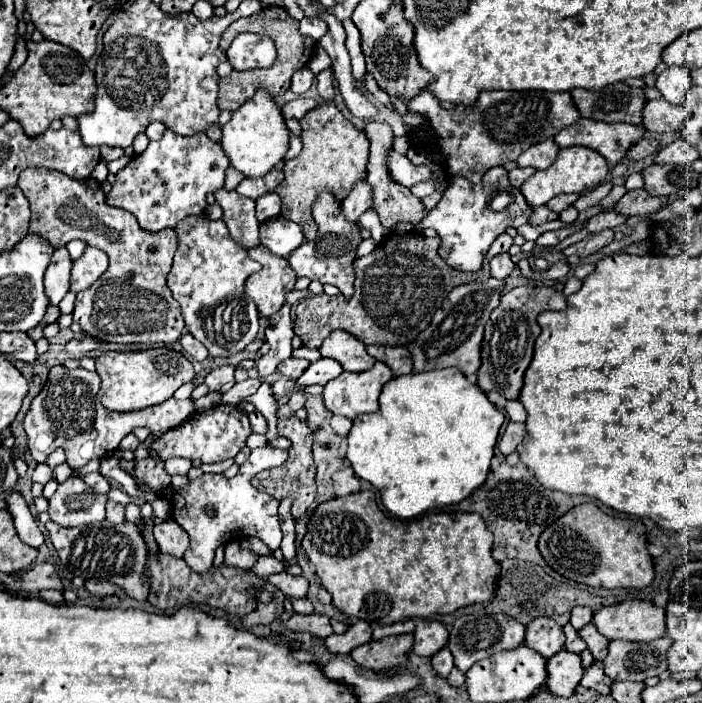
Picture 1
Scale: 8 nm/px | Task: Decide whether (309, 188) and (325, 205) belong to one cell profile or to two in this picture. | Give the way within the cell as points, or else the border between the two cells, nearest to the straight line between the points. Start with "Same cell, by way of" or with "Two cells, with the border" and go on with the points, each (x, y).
Two cells, with the border (304, 241), (312, 241), (319, 232), (319, 226), (313, 215), (315, 201), (327, 192), (335, 196), (336, 200), (341, 203)

